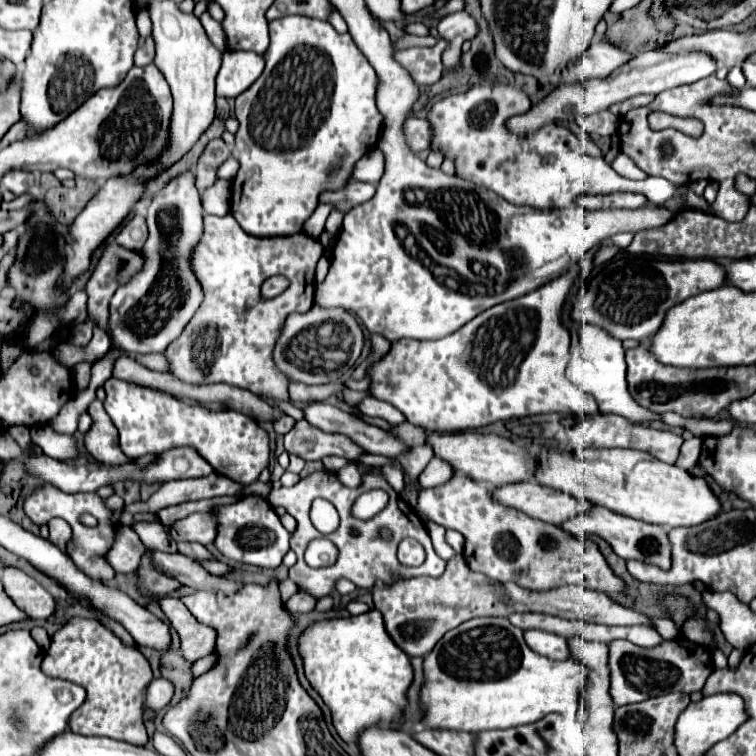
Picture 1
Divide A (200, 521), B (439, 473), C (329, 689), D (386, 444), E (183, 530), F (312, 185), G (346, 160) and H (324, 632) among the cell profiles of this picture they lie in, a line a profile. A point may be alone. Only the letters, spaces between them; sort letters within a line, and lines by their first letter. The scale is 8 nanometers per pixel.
A E
B
C H
D
F G

